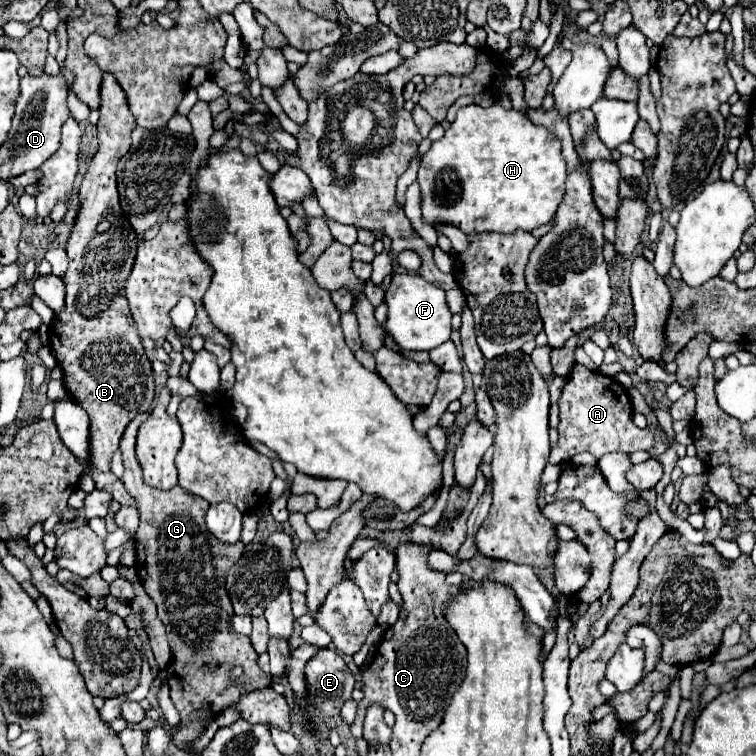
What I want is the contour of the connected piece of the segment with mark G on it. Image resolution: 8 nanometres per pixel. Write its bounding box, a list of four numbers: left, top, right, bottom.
[121,412,273,752]

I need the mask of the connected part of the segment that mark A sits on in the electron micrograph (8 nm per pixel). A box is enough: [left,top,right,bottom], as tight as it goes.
[551,364,655,464]

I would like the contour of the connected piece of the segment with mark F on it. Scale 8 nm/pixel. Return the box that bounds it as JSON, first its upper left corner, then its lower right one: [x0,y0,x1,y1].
[385,274,451,350]

